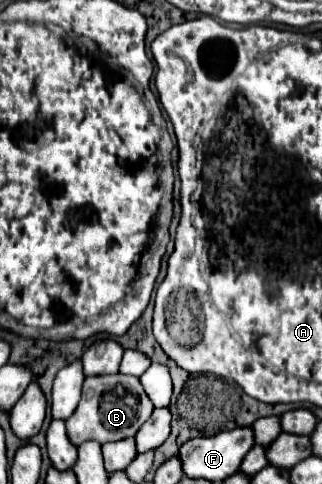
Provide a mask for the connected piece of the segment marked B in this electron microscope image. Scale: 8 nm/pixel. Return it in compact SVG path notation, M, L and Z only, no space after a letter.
M126 374L90 376L84 380L82 400L80 400L78 408L66 420L68 440L74 446L80 446L82 442L88 442L88 440L106 444L106 442L118 442L124 438L132 438L138 432L138 428L150 418L152 410L154 410L154 406L148 400L138 378L126 376Z

